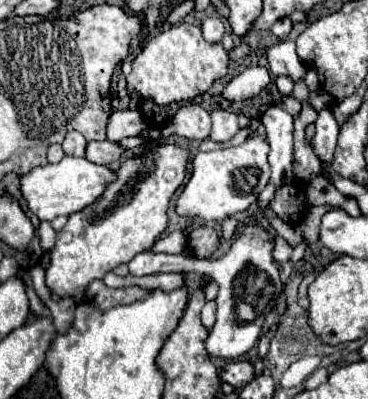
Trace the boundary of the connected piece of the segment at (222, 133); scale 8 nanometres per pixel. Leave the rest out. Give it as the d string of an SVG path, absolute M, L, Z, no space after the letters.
M215 109L211 111L211 141L229 141L237 131L237 115L231 111L223 111L223 109Z

